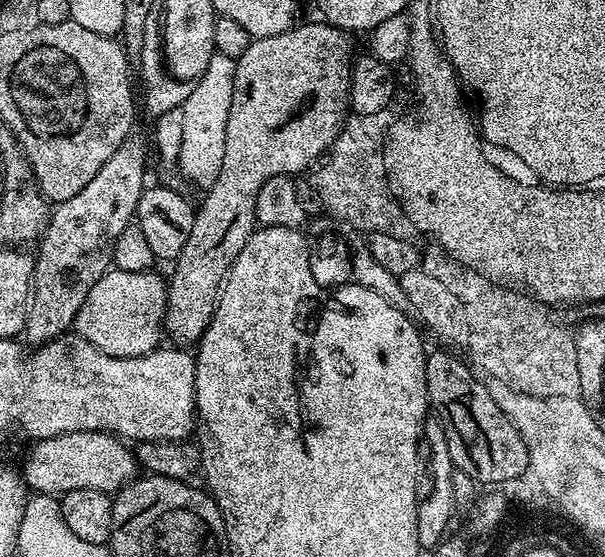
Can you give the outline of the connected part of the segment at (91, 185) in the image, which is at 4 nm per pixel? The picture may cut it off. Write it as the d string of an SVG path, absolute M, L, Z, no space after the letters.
M127 138L118 147L80 194L53 205L34 256L32 295L24 329L24 340L30 346L41 346L57 336L67 335L74 327L80 306L84 306L84 298L88 298L88 290L110 271L116 238L135 219L142 189L148 184L146 148L134 139Z

